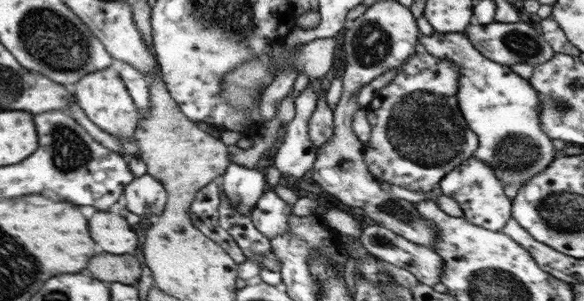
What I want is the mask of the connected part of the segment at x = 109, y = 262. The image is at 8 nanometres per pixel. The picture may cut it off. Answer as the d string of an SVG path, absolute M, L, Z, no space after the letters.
M94 255L88 263L90 275L100 281L118 281L118 283L130 283L136 285L140 281L142 269L134 255Z

